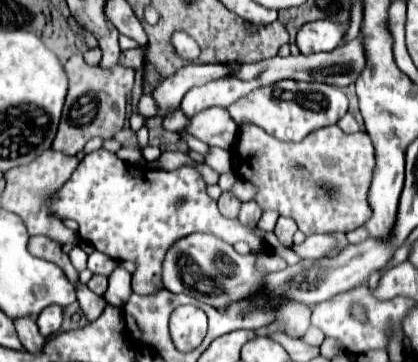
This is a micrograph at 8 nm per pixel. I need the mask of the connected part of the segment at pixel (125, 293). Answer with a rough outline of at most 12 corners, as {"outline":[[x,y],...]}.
{"outline":[[118,266],[108,278],[104,300],[124,306],[132,294],[132,274]]}

